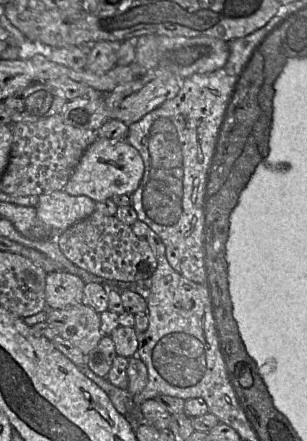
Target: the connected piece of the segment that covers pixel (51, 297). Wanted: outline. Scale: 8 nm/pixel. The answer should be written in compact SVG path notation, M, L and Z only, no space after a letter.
M54 271L46 276L45 300L47 308L65 309L82 303L84 281L66 271Z

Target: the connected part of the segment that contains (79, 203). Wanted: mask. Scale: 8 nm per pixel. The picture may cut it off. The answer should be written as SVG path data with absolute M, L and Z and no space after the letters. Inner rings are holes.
M56 190L38 196L38 219L54 231L63 232L96 210L96 202L85 195L72 196Z

